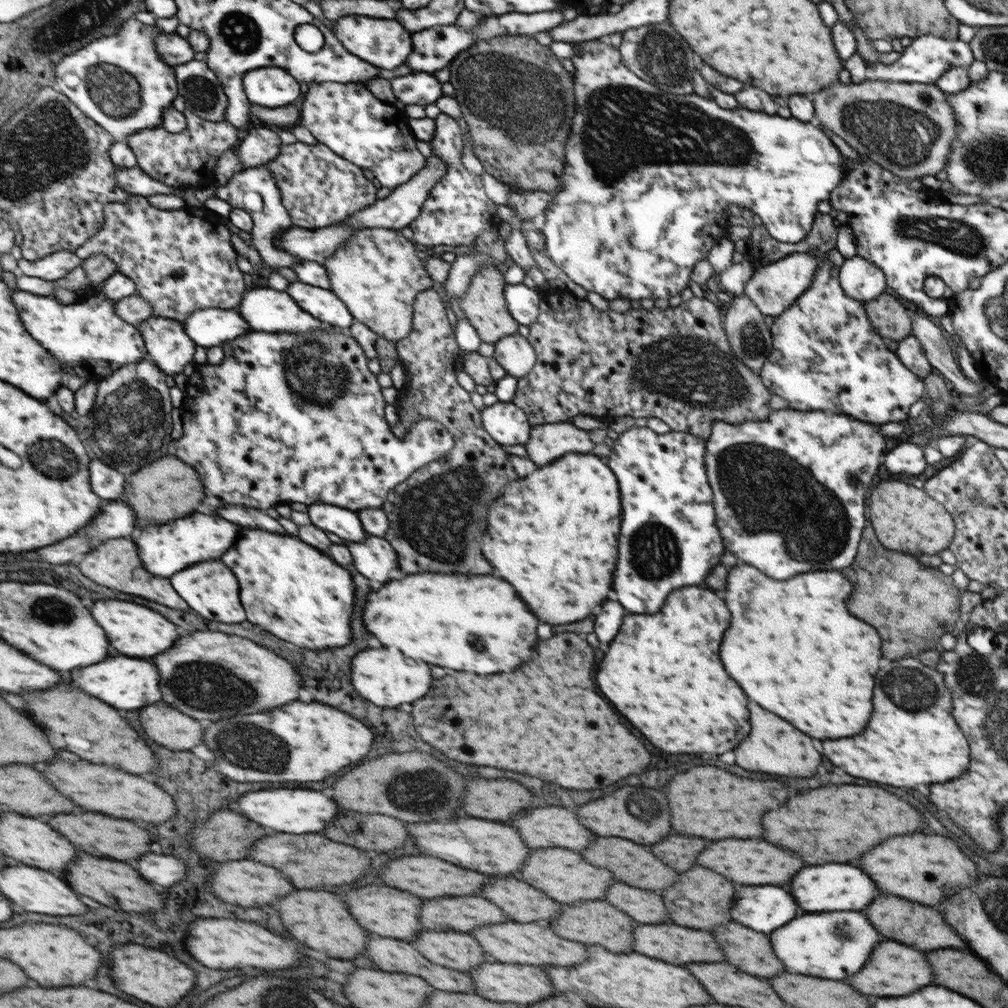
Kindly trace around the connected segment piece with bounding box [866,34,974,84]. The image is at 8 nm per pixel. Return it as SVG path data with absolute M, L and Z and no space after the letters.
M925 34L911 39L910 44L903 48L903 52L893 63L889 65L877 62L867 63L866 76L867 80L879 80L879 82L881 80L883 82L905 83L913 81L916 83L934 84L939 75L943 74L943 71L949 69L949 67L953 67L953 65L955 67L967 67L973 59L971 47L967 43L959 39L949 40Z

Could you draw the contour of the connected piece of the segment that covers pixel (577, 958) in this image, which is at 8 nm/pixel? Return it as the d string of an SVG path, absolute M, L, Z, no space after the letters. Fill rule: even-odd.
M501 922L473 928L471 936L481 944L483 952L495 958L497 962L517 962L517 964L557 964L557 966L575 966L585 960L585 948L577 942L563 940L555 936L549 928L537 924L517 924Z

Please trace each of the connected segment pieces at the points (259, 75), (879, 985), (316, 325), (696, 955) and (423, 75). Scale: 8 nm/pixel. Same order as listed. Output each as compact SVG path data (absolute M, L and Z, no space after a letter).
M284 68L253 69L244 76L246 95L253 104L277 108L299 102L301 84Z
M883 940L877 944L877 948L873 948L873 956L869 956L869 964L865 964L865 968L861 968L861 972L857 972L857 976L851 976L847 984L861 994L905 996L931 982L931 970L923 958L925 958L923 954L919 954L917 950L913 950L909 946Z
M257 286L249 289L243 295L241 306L237 308L241 312L243 318L247 318L247 322L253 326L253 330L257 332L313 332L317 329L327 329L331 333L337 333L339 329L323 321L315 316L311 316L309 312L301 310L297 306L297 302L291 298L290 294L285 291L274 290L268 286Z
M641 924L633 928L633 950L643 956L653 956L657 960L669 960L669 964L687 962L719 962L723 958L715 944L715 938L701 930L689 930L673 924Z
M411 72L390 79L390 86L396 102L425 106L434 103L441 96L442 84L433 74L427 72Z

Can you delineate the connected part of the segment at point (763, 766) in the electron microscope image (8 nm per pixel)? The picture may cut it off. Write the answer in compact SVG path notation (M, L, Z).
M749 702L749 712L753 712L753 732L737 744L733 750L735 764L749 772L763 772L763 774L779 774L779 776L795 776L795 778L807 778L815 772L819 766L819 752L813 748L811 738L795 730L785 720L777 718L771 712L765 712L763 708Z

